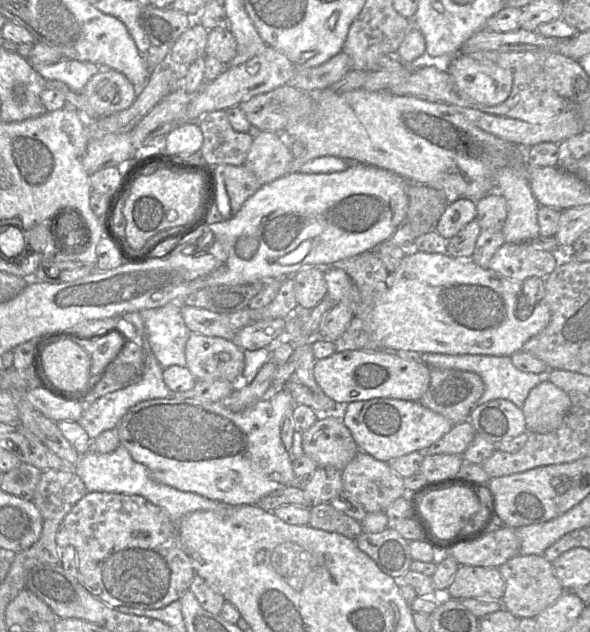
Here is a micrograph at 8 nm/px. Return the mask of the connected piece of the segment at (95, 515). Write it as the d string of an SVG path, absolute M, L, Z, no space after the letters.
M88 492L61 522L56 543L62 568L93 596L114 608L164 608L181 599L196 575L191 559L182 546L176 523L163 508L140 495Z

